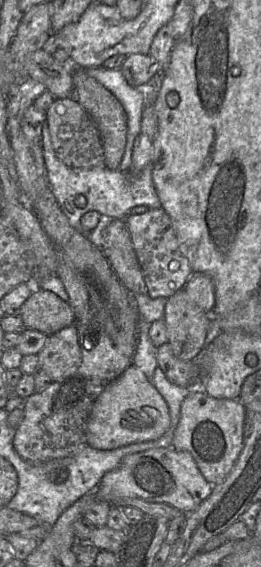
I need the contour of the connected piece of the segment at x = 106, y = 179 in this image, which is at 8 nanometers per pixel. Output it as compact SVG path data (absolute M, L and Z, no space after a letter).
M105 164L91 168L83 166L78 168L83 170L70 171L68 176L70 179L69 186L71 191L75 191L75 196L83 195L86 198L86 205L81 207L83 212L80 214L80 218L89 211L96 211L102 217L123 220L134 207L146 206L149 210L161 207L161 202L152 179L151 165L139 172L125 173L111 170Z

